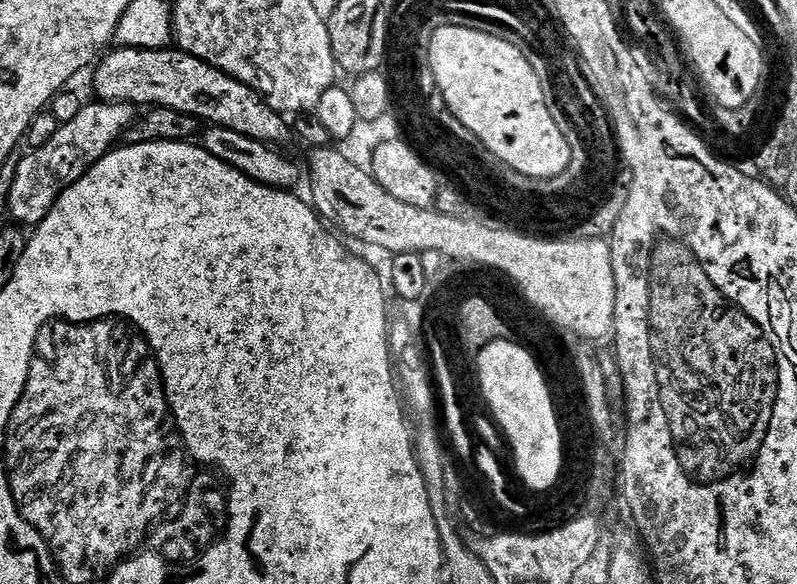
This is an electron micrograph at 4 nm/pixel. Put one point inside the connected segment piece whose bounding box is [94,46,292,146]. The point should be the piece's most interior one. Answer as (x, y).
(161, 77)

